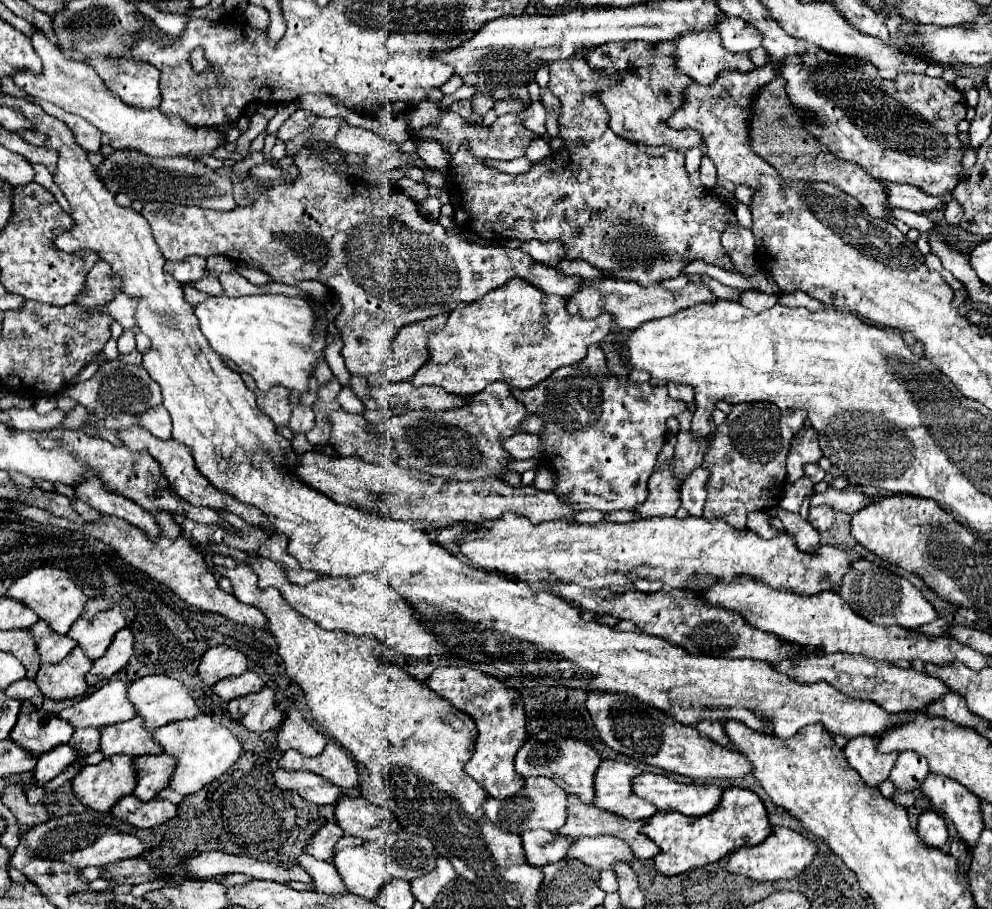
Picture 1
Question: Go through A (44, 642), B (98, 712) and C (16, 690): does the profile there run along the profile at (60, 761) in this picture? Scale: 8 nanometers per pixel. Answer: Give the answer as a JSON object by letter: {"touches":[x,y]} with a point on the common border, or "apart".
{"A":"apart","B":"apart","C":"apart"}

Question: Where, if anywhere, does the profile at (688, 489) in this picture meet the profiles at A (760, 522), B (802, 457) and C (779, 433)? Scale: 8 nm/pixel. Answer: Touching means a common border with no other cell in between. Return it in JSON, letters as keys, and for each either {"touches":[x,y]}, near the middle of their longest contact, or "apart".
{"A":"apart","B":"apart","C":{"touches":[705,488]}}

